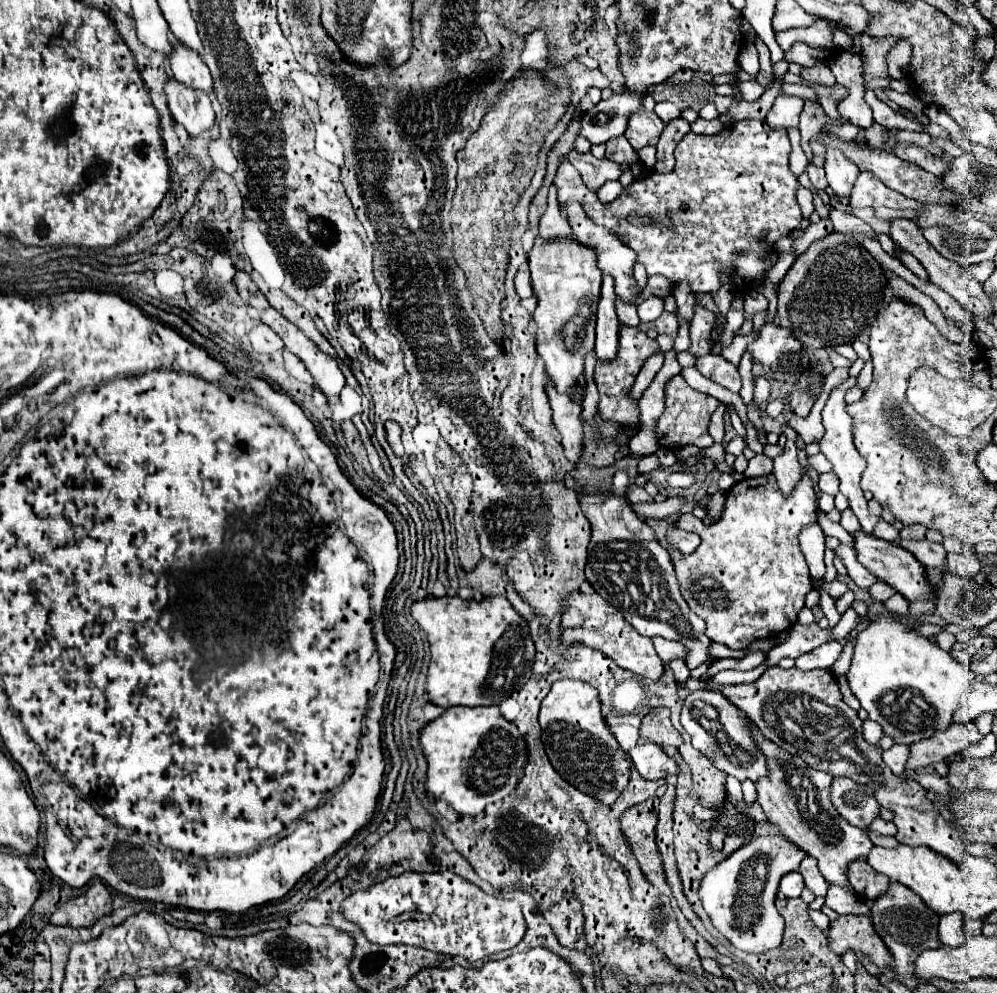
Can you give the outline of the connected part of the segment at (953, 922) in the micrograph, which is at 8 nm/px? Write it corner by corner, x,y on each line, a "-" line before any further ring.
953,912
953,914
943,914
939,922
939,940
945,946
961,946
967,942
967,934
963,930
963,914

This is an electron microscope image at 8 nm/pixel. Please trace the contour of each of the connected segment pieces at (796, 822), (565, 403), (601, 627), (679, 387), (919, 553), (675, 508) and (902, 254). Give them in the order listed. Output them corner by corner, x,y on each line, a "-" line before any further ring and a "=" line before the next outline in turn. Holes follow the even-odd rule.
743,716
743,722
749,726
759,752
767,760
767,776
755,782
757,802
761,804
765,816
769,816
767,820
775,824
791,844
817,860
819,870
829,884
837,884
853,892
847,870
851,862
867,856
873,848
869,832
851,826
845,818
839,816
837,808
831,802
831,774
817,772
809,768
799,756
781,750
777,744
767,740
757,724
751,722
747,716
=
547,384
547,396
553,410
553,422
561,432
561,444
565,448
565,456
571,462
577,462
581,458
581,442
583,442
583,424
579,420
581,414
581,402
573,402
567,394
557,394
553,390
553,384
=
569,592
563,598
561,604
561,644
563,646
575,646
575,644
585,644
593,650
603,652
609,656
617,666
631,670
635,676
649,678
649,680
659,680
663,674
663,662
657,656
651,638
645,638
629,626
629,622
623,618
623,614
617,612
609,602
605,602
599,594
585,594
585,592
=
673,376
667,386
665,386
665,394
667,394
667,402
665,402
665,412
661,414
659,422
657,422
657,438
659,444
667,450
671,448
679,448
687,444
695,444
699,448
709,448
713,446
713,438
707,432
711,414
717,410
717,406
721,404
717,398
697,392
693,390
683,376
-
667,438
667,440
665,440
-
703,440
703,444
701,444
=
927,538
921,540
901,540
901,546
905,550
909,550
921,564
925,564
927,568
941,568
945,564
945,548
937,542
931,542
=
667,498
667,500
659,502
659,504
655,504
655,502
653,502
653,504
643,504
643,502
633,504
633,502
629,502
629,504
631,504
633,512
635,512
639,518
665,520
665,518
669,518
671,514
679,512
679,508
683,506
683,500
681,500
681,498
=
895,250
895,254
896,257
917,277
921,278
922,280
929,280
929,276
925,268
923,268
921,263
913,255
906,251
898,250

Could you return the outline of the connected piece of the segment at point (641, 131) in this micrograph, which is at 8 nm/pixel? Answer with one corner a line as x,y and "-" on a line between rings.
645,108
633,112
629,118
629,126
625,130
625,138
633,146
633,150
641,150
645,146
655,146
659,140
659,134
663,132
665,124
659,120
655,112
649,112

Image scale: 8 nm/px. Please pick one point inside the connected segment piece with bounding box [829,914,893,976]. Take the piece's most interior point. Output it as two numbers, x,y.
856,933

